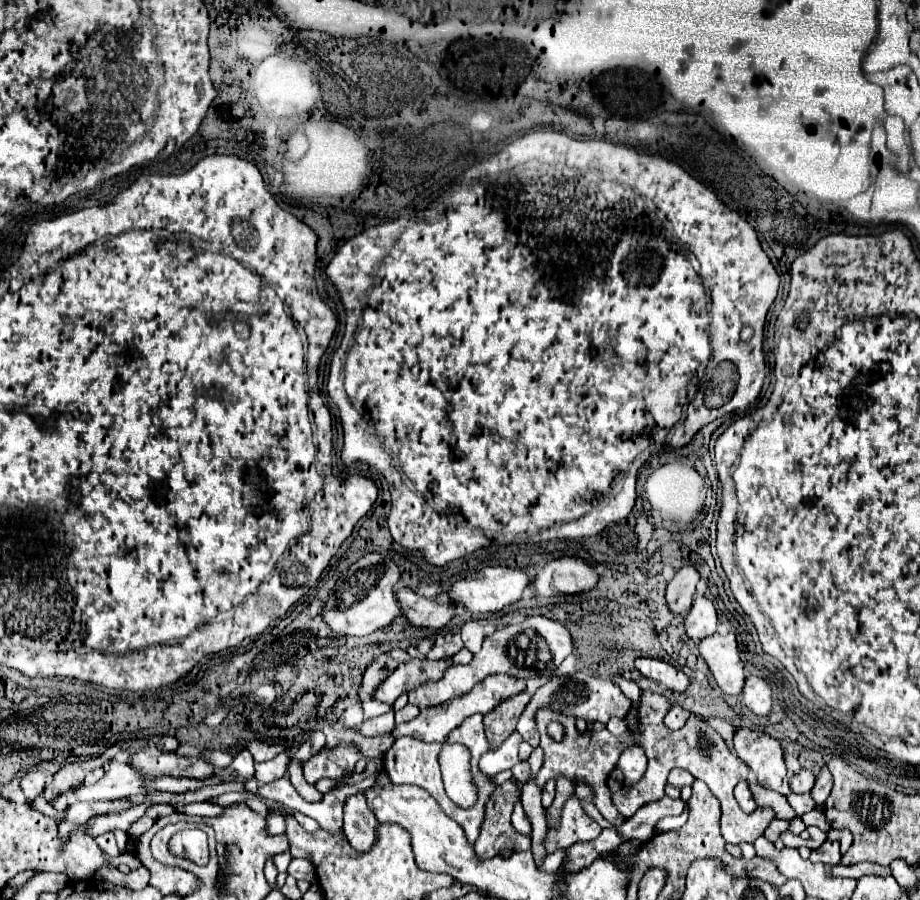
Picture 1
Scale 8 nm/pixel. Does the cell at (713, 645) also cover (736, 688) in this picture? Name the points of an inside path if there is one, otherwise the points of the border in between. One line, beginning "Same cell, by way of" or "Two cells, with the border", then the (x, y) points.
Same cell, by way of (727, 667)

